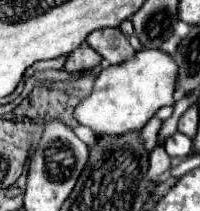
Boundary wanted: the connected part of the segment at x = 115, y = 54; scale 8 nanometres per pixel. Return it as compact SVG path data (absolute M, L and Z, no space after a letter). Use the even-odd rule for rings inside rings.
M118 28L94 30L86 40L108 64L122 64L126 58L132 58L136 50L130 46L128 38Z

